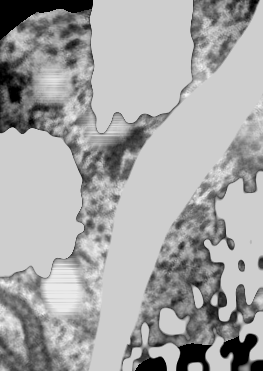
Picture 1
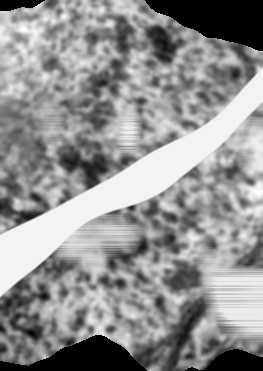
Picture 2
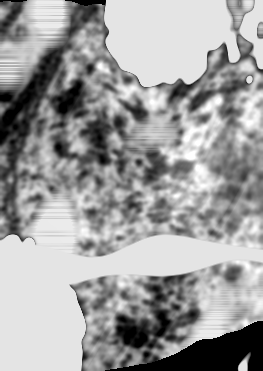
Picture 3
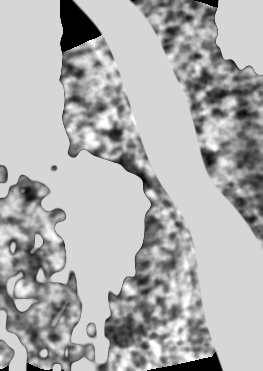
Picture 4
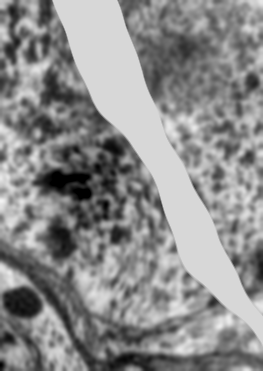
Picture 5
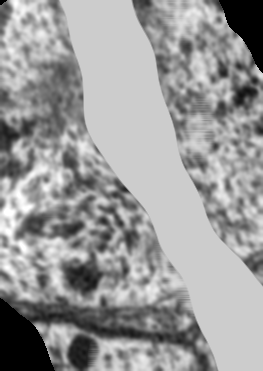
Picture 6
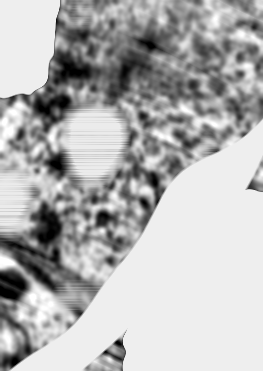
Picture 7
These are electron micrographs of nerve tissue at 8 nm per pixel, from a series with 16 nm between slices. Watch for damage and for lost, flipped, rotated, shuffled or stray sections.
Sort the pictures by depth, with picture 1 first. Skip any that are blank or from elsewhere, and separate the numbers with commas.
1, 4, 3, 2, 6, 5, 7

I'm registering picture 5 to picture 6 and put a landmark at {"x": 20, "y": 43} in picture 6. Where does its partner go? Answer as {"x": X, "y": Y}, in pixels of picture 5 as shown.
{"x": 164, "y": 2}

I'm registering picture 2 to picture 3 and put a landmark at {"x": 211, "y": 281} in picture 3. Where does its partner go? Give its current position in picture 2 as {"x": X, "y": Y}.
{"x": 69, "y": 64}

